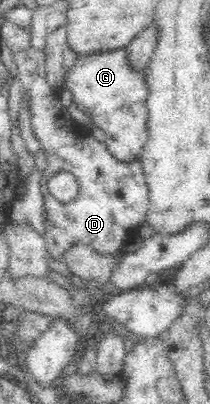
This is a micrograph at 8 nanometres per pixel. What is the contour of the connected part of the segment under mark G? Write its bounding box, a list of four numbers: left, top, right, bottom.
[61,51,147,164]

